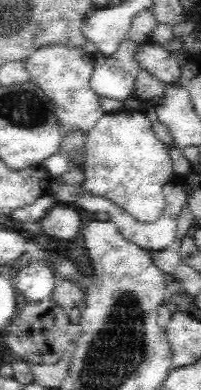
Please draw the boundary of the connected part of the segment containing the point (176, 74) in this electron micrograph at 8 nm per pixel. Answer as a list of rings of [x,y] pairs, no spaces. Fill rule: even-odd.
[[[144,45],[144,49],[140,49],[136,57],[140,61],[142,71],[152,73],[166,85],[174,85],[182,79],[182,69],[176,57],[172,57],[172,53],[160,45]]]

